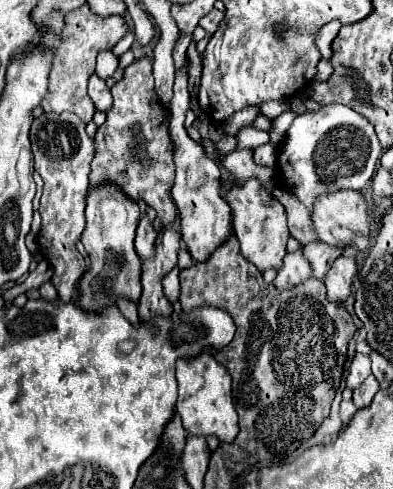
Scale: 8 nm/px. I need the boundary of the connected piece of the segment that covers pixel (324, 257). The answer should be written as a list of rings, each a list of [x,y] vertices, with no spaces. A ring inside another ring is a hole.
[[[310,243],[304,247],[304,257],[310,261],[312,265],[312,275],[318,279],[318,281],[324,281],[326,279],[326,273],[330,271],[334,259],[338,255],[342,255],[344,251],[338,249],[338,247],[330,247],[326,243]]]

